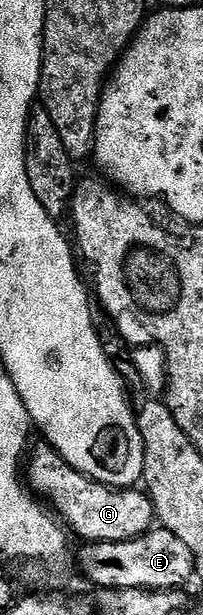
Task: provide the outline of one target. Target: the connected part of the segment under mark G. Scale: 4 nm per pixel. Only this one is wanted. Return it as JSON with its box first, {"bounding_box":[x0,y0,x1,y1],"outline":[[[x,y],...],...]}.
{"bounding_box":[25,443,156,543],"outline":[[[37,443],[30,448],[25,463],[26,482],[40,500],[49,504],[50,510],[62,520],[72,536],[80,535],[80,540],[89,543],[104,543],[129,541],[152,530],[156,522],[155,506],[146,493],[135,487],[108,487],[98,483],[73,469],[73,465],[66,463],[50,443]]]}

